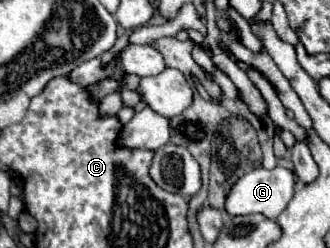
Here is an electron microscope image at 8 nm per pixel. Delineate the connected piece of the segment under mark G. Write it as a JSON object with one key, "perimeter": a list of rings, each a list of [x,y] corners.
{"perimeter":[[[260,167],[242,175],[226,195],[226,213],[228,215],[254,215],[262,213],[268,219],[276,219],[294,195],[294,173],[286,167],[276,167],[272,171]]]}

